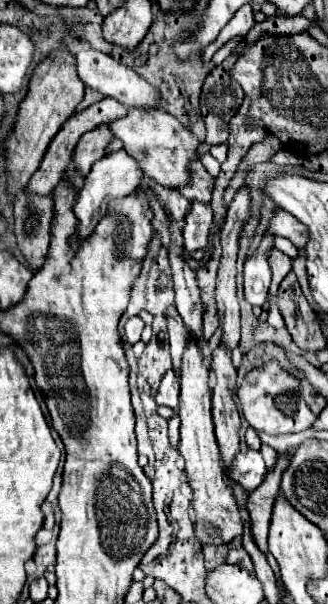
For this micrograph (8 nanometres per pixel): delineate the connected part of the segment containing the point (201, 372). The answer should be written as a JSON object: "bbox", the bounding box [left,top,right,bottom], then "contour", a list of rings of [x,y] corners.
{"bbox":[179,334,243,544],"contour":[[[189,334],[189,346],[185,348],[183,354],[180,377],[179,454],[185,460],[185,474],[193,490],[191,506],[195,510],[197,540],[201,544],[231,544],[237,536],[243,534],[243,516],[241,516],[233,490],[225,484],[223,462],[221,462],[219,446],[213,432],[213,420],[211,420],[209,376],[211,376],[211,370],[205,366],[205,356],[199,348],[199,342],[197,338],[193,338],[193,334]]]}

